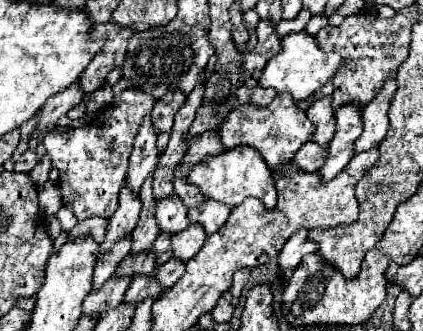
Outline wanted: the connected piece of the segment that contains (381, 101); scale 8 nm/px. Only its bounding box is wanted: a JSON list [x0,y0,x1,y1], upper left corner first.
[354,76,396,154]

